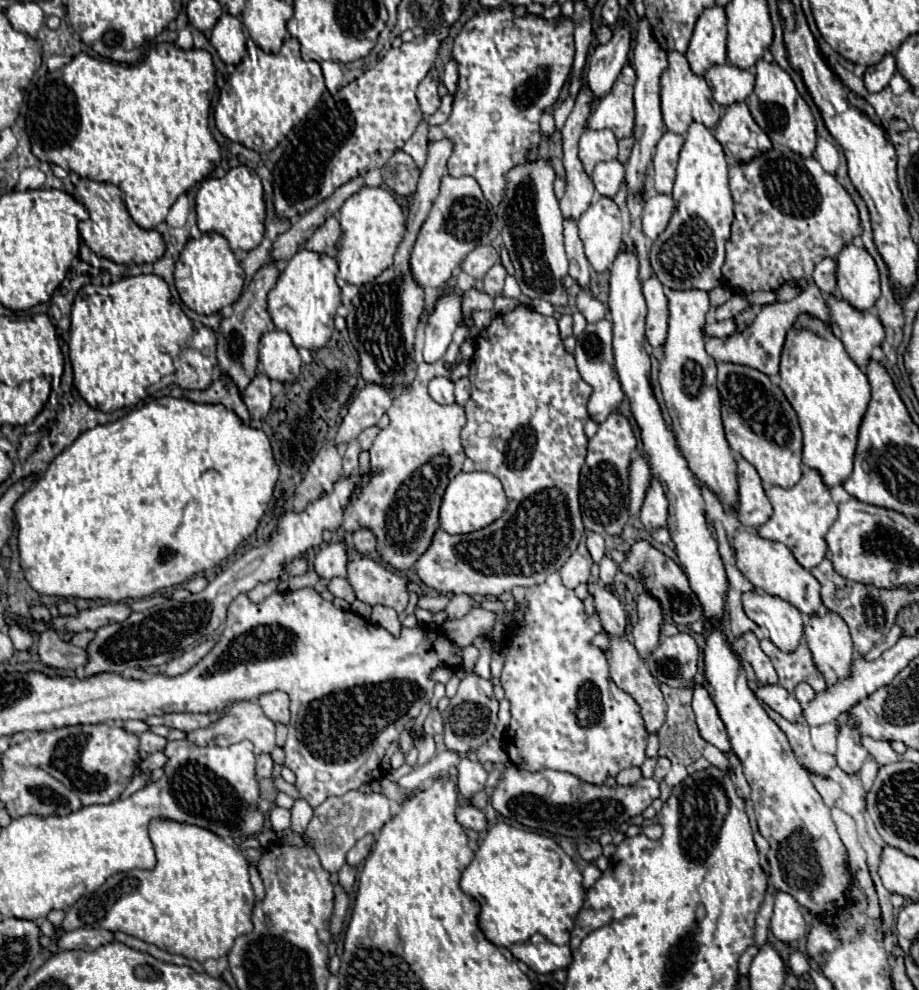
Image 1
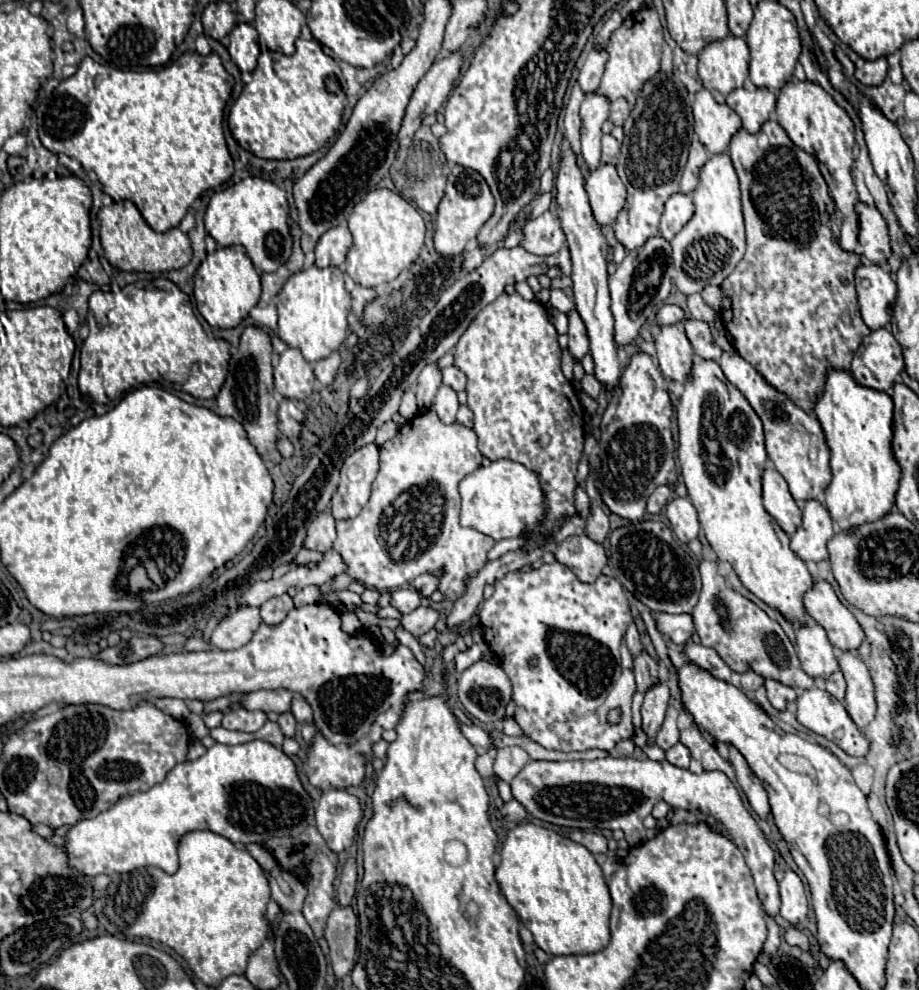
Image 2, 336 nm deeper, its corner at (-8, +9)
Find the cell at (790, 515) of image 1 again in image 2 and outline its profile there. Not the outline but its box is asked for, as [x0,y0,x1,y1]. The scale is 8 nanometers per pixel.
[790,500,834,562]

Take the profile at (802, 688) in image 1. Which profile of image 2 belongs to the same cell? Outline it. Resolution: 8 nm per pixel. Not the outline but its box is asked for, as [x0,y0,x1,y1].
[824,670,846,700]

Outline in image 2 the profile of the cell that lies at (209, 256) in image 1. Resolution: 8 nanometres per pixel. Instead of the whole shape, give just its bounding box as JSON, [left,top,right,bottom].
[194,246,260,328]

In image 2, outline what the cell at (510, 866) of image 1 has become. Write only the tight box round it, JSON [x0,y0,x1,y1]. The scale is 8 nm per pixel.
[494,824,612,956]

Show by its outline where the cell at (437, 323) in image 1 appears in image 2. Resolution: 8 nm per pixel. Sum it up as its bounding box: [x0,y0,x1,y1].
[416,364,442,408]

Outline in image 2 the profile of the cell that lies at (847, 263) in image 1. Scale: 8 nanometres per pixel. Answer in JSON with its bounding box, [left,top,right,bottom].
[856,264,896,330]

